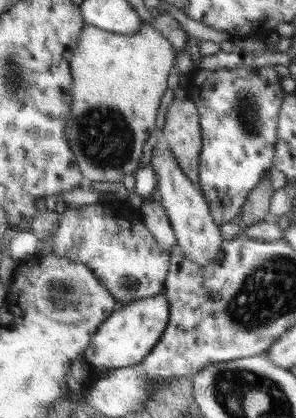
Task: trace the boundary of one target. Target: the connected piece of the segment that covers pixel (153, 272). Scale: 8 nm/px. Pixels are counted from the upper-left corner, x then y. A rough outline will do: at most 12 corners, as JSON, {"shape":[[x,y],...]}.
{"shape":[[117,198],[67,206],[38,251],[118,306],[163,292],[170,252]]}

